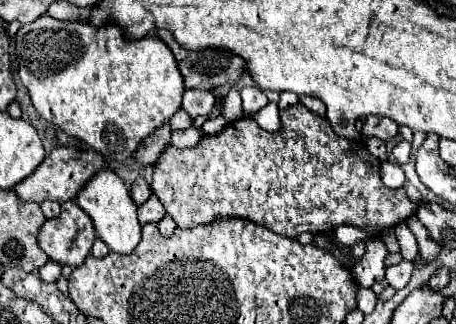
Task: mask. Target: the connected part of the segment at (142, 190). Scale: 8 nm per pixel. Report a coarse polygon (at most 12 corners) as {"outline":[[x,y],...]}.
{"outline":[[136,178],[130,188],[132,200],[140,206],[152,190],[146,178]]}

